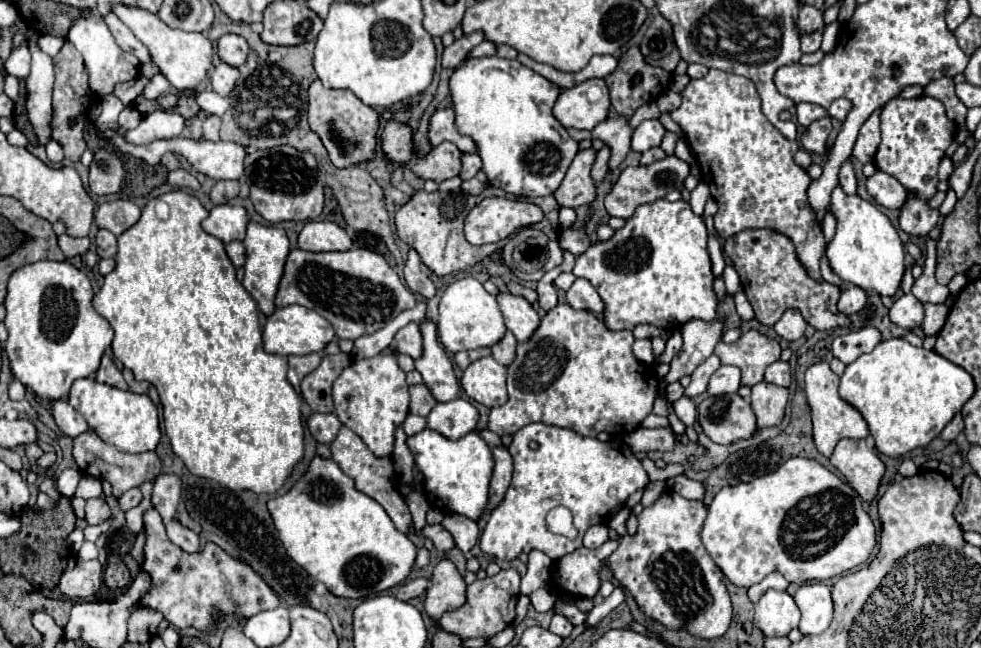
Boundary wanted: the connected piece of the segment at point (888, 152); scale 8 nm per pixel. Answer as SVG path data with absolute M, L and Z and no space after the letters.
M916 97L916 99L892 99L884 105L882 119L882 141L874 155L874 163L880 171L896 177L908 191L908 199L902 207L900 229L910 235L926 237L938 221L938 211L926 205L926 199L936 193L938 185L938 165L944 157L944 151L956 139L956 123L946 117L944 105L934 97Z

